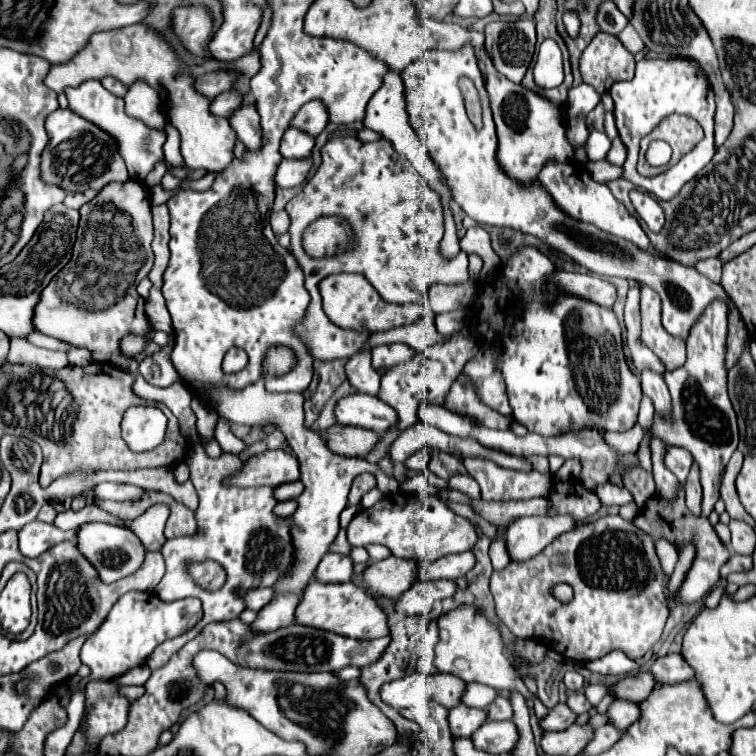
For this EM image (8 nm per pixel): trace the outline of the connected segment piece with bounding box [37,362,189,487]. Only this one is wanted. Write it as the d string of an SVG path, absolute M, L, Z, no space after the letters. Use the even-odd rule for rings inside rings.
M91 362L89 366L77 368L77 366L67 366L61 370L55 370L53 374L65 382L65 388L73 396L75 402L75 422L73 422L73 438L65 438L65 442L49 442L49 438L37 440L43 446L43 463L39 474L39 483L42 487L47 487L57 480L59 476L71 474L79 468L83 470L135 470L135 468L157 468L157 466L177 466L187 452L187 442L179 434L179 444L177 444L177 418L173 418L172 412L164 405L157 404L168 419L165 440L148 452L131 452L123 438L121 438L121 418L125 410L133 404L141 404L143 400L137 398L131 390L133 378L121 370L111 366L111 374L105 374L103 364Z

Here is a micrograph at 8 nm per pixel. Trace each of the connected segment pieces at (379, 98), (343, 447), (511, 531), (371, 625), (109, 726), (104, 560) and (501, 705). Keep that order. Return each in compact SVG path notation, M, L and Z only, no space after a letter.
M387 72L385 74L385 80L383 80L383 86L381 90L377 90L377 94L371 98L371 102L367 104L367 116L363 120L363 124L371 130L375 130L379 136L387 138L395 150L413 164L413 168L419 172L419 176L423 178L423 184L429 186L433 192L437 192L439 196L443 196L445 200L451 200L451 190L449 186L443 182L443 174L439 172L435 160L431 158L429 150L419 142L415 130L409 126L409 116L407 116L407 110L405 110L405 96L403 96L403 82L401 82L401 76L399 74L393 74L393 72Z
M341 424L329 426L321 432L321 436L325 438L327 448L341 456L365 456L379 440L375 432Z
M529 516L515 520L505 532L511 562L527 562L535 558L553 538L571 528L575 528L575 522L569 516Z
M315 580L309 582L297 606L295 622L301 626L337 632L341 636L357 638L357 640L373 640L373 638L389 636L387 614L383 612L383 608L377 604L375 598L365 594L365 590L353 582L345 582L345 584L319 584Z
M89 682L85 686L85 712L79 726L85 728L87 752L99 748L101 738L119 732L127 724L129 700L119 694L115 682Z
M85 522L85 524L81 524L77 528L77 542L75 544L77 544L79 552L93 564L99 578L107 584L133 574L145 558L145 548L143 548L141 540L131 530L127 530L123 526L107 524L107 522Z
M497 696L485 710L487 710L487 720L511 720L509 698L505 696Z

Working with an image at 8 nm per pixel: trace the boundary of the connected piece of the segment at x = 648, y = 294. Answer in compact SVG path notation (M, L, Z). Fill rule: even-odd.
M641 284L641 342L653 350L665 370L685 364L685 342L669 338L661 326L661 300L649 286Z

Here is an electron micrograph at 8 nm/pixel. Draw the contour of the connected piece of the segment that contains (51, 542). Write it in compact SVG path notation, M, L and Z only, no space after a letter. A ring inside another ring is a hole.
M29 522L19 530L19 552L27 558L37 558L43 552L51 550L55 544L69 540L67 532L45 522Z

